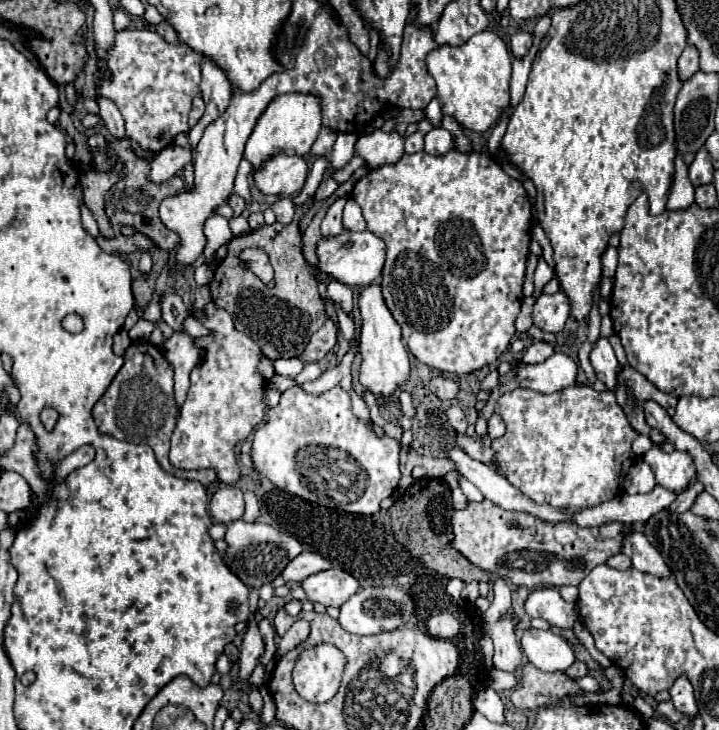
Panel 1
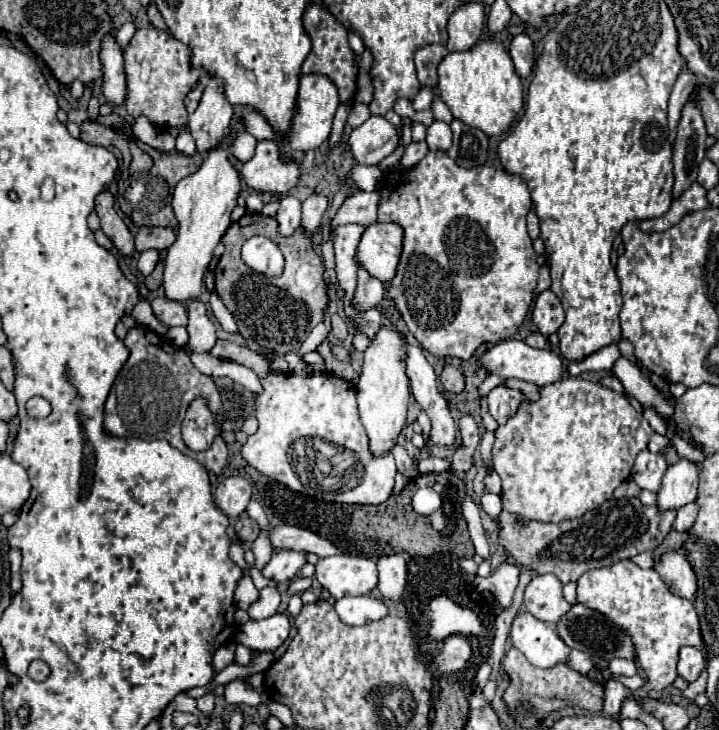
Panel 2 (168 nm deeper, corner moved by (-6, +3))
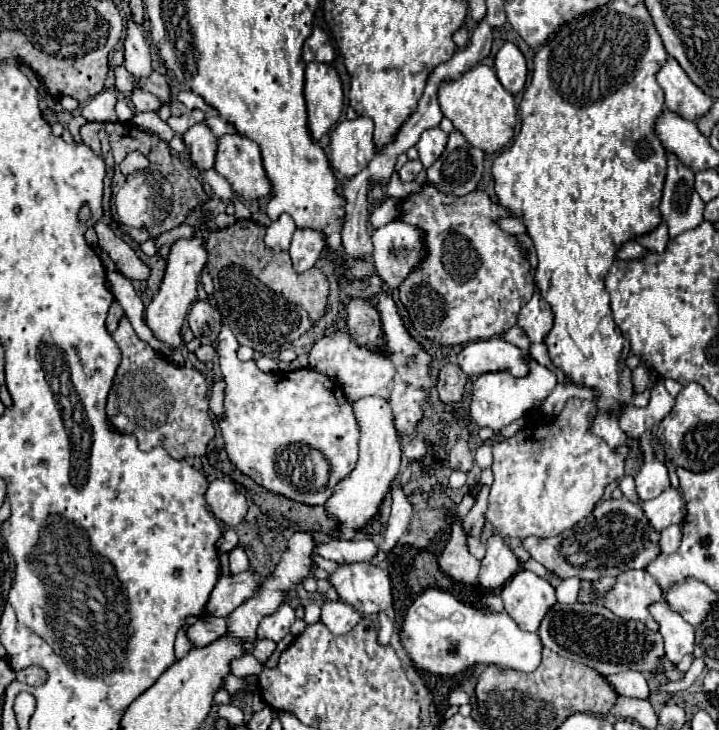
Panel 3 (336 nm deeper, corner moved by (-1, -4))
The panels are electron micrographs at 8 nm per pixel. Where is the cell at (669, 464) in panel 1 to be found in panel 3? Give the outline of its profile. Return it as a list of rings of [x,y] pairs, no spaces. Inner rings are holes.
[[[668,487],[664,493],[660,493],[656,499],[642,503],[644,515],[648,517],[650,525],[656,531],[662,531],[664,527],[672,523],[680,523],[686,517],[686,499],[682,491],[676,487]]]

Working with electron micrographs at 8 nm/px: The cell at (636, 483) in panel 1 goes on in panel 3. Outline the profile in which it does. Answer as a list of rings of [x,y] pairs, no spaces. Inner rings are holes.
[[[650,459],[650,461],[644,461],[636,475],[634,475],[634,481],[636,481],[636,491],[638,491],[638,497],[642,501],[648,501],[648,499],[654,499],[658,497],[666,487],[670,487],[670,479],[668,479],[668,471],[664,467],[662,461],[658,459]]]

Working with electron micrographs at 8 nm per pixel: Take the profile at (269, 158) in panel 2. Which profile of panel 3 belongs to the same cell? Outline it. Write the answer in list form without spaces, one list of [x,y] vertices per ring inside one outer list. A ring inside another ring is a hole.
[[[220,137],[214,169],[232,185],[234,193],[240,197],[260,199],[272,193],[272,183],[262,165],[260,147],[248,137]]]

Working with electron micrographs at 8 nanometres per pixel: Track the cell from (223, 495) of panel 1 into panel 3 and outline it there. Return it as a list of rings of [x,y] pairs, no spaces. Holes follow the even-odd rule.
[[[216,479],[210,483],[206,491],[206,503],[210,505],[210,511],[228,527],[238,525],[248,511],[246,497],[228,479]]]

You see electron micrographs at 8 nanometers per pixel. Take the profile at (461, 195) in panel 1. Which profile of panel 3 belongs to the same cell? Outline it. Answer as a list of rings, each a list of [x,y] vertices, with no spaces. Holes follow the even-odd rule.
[[[424,183],[420,193],[400,199],[398,209],[400,215],[396,219],[418,227],[422,231],[422,243],[426,247],[426,255],[422,257],[422,261],[398,287],[400,301],[408,311],[412,327],[422,337],[442,347],[492,339],[514,327],[520,309],[532,299],[534,293],[534,277],[530,271],[530,261],[526,257],[528,249],[524,249],[516,235],[502,231],[498,225],[498,219],[514,215],[500,203],[492,201],[490,195],[482,189],[474,189],[464,197],[456,197],[436,189],[432,183]]]

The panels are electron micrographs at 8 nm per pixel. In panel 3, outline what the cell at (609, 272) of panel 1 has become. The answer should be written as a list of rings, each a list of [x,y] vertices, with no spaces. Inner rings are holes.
[[[635,241],[625,243],[617,252],[615,260],[639,259],[646,253],[646,248]]]

